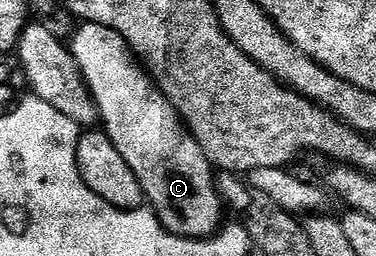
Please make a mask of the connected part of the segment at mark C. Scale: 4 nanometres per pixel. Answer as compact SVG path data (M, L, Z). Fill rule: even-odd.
M82 22L80 26L73 35L73 43L71 42L73 60L79 65L81 76L89 87L89 94L93 96L105 134L111 137L115 149L123 153L123 161L131 165L131 173L139 177L153 214L172 235L184 239L208 239L216 235L223 223L223 204L221 194L217 191L213 164L207 161L203 149L199 149L195 137L181 122L181 116L177 114L169 98L157 88L149 72L129 50L127 41L123 41L123 37L115 33L115 29L107 29L107 25Z

